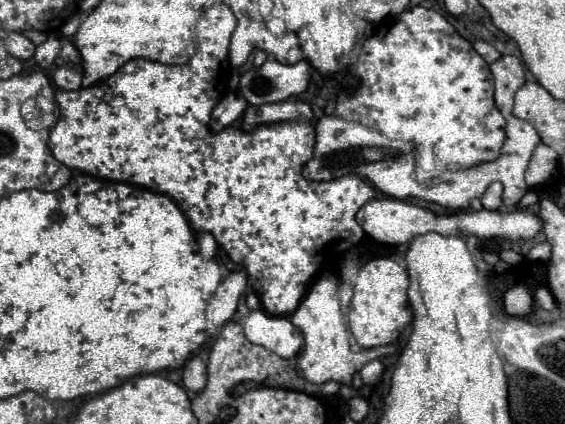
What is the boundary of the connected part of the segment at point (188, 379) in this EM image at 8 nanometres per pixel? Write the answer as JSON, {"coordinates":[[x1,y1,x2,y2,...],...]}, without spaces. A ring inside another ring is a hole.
{"coordinates":[[190,358,184,366,182,382,188,390,200,392,206,386,206,364,200,358]]}

